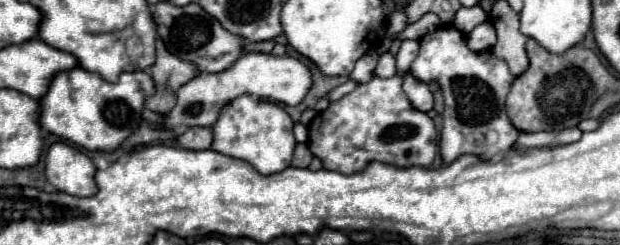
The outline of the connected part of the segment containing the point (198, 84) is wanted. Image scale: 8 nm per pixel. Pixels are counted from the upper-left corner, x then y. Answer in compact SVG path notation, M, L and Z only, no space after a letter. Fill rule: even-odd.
M246 53L230 69L222 73L200 73L176 93L176 107L164 115L166 129L178 127L212 127L220 111L240 95L252 95L264 101L298 105L312 87L310 69L294 57L276 57L272 53Z

